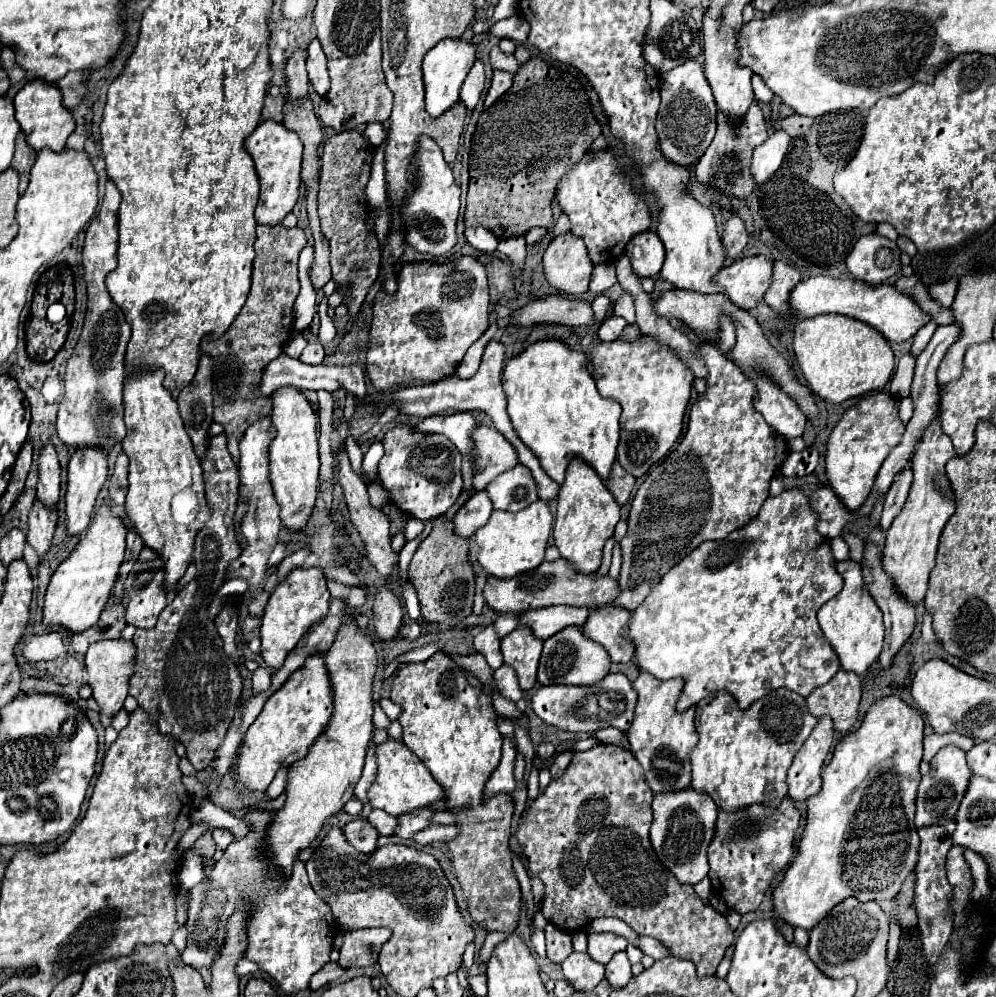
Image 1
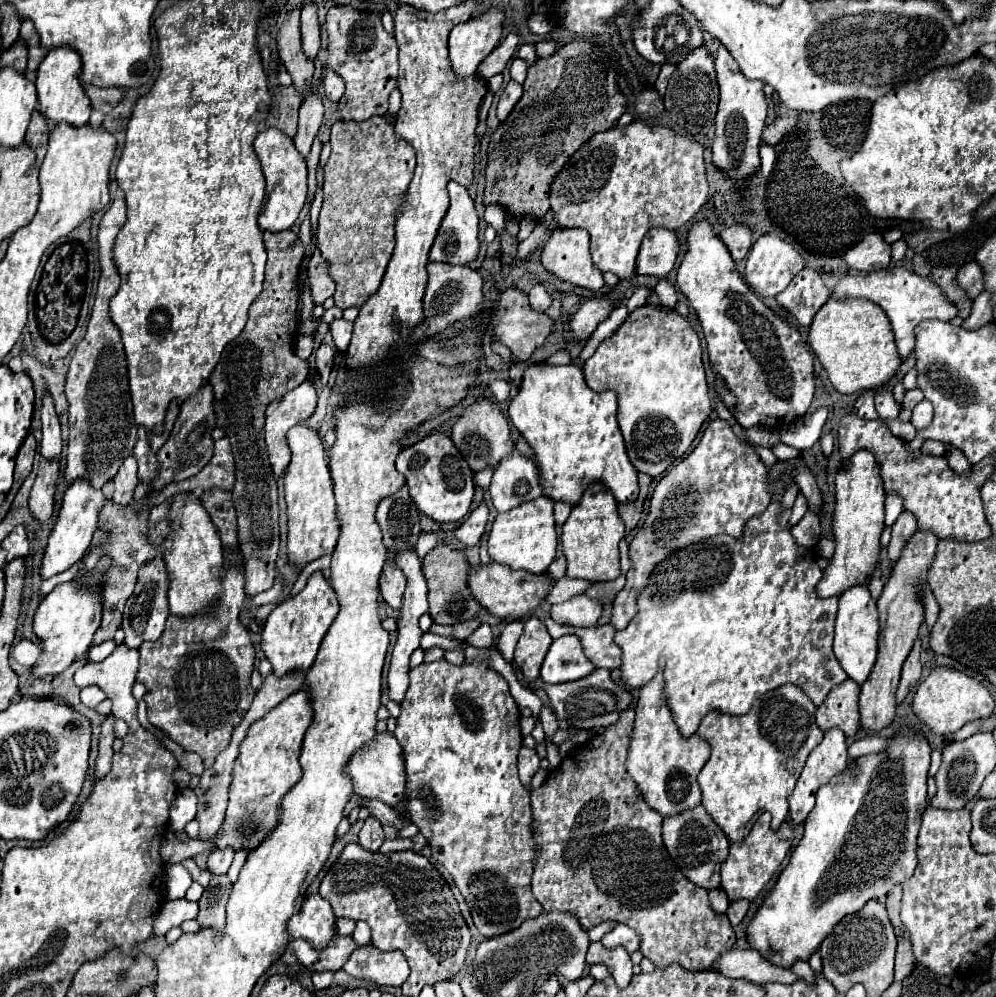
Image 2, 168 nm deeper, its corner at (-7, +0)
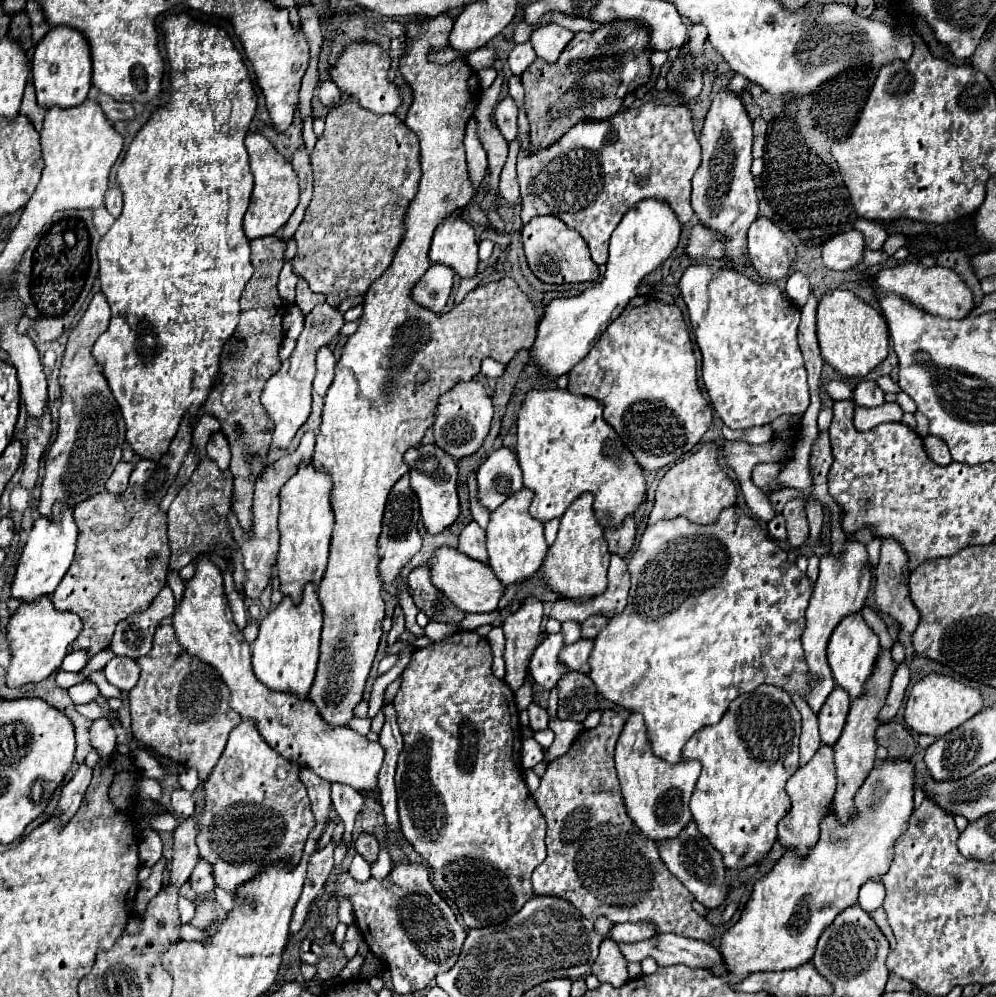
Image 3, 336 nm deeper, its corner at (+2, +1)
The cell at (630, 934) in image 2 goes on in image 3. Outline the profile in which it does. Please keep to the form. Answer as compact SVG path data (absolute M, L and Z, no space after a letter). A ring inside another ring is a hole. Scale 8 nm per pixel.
M639 921L639 923L619 923L613 927L611 937L619 943L635 943L643 941L655 935L655 925L649 921Z

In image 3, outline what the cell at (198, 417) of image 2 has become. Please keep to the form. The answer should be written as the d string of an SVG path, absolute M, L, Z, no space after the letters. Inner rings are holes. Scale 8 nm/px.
M185 417L169 451L159 461L139 459L123 493L107 495L105 491L73 509L79 529L75 561L67 577L59 583L59 589L55 589L55 597L51 597L55 609L73 611L83 621L83 631L71 643L71 653L87 651L91 659L95 653L107 649L117 623L145 611L167 585L167 515L161 511L161 501L191 447L191 431L193 425Z

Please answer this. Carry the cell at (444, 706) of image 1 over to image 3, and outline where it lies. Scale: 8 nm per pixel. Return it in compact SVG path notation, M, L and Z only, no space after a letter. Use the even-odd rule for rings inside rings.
M455 631L449 639L443 641L431 641L427 647L417 649L411 663L403 671L403 681L399 687L399 693L395 695L395 711L397 711L397 723L403 735L403 751L397 761L397 789L399 789L399 817L401 817L401 831L405 839L413 845L413 849L429 863L433 869L433 885L437 891L441 891L447 899L451 899L463 921L465 927L487 927L487 925L501 925L507 921L507 917L513 917L535 893L531 887L531 873L533 869L543 863L545 859L545 819L537 807L537 803L531 799L531 793L523 779L523 767L521 767L521 725L519 725L519 709L513 701L511 687L497 679L491 671L491 647L487 637L479 635L477 631Z

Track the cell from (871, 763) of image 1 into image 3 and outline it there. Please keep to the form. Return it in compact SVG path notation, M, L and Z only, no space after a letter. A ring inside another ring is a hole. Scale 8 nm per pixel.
M883 761L875 765L861 791L857 793L855 805L857 817L847 825L841 825L835 813L823 819L819 843L807 857L799 857L793 851L783 853L773 871L755 883L741 919L721 937L719 953L731 981L743 981L747 975L759 971L783 971L803 965L803 961L809 961L813 957L817 941L827 925L831 925L841 911L857 903L861 885L869 879L881 881L883 873L887 873L891 865L893 845L897 837L907 829L907 821L913 813L913 765L909 761Z

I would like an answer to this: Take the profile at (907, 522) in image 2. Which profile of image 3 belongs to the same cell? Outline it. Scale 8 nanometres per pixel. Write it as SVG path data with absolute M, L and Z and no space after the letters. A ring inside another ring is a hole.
M883 541L879 565L875 569L875 609L901 625L903 631L913 633L919 623L919 611L909 597L909 567L903 547L897 541Z

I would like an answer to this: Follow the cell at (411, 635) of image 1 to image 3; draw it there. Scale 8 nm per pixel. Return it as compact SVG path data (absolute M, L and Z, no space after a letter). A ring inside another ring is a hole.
M471 521L459 535L459 551L465 553L467 557L471 559L477 559L481 563L487 563L489 559L489 553L487 553L487 547L485 547L485 531L475 523Z

